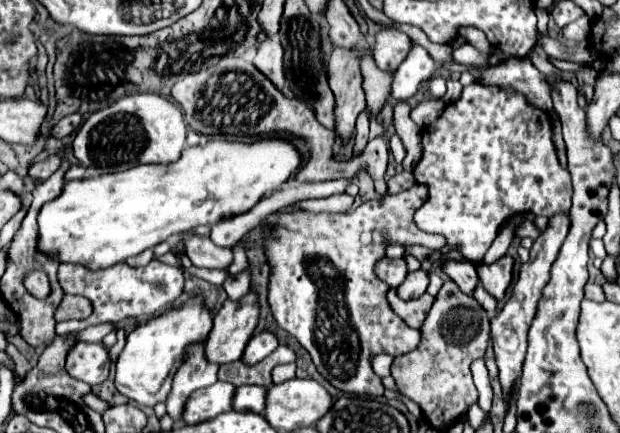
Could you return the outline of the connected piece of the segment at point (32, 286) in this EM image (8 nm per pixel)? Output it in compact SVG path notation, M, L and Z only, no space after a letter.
M30 271L28 275L24 275L24 285L26 285L26 291L32 293L34 297L48 297L50 295L50 281L48 281L48 275L44 271Z

